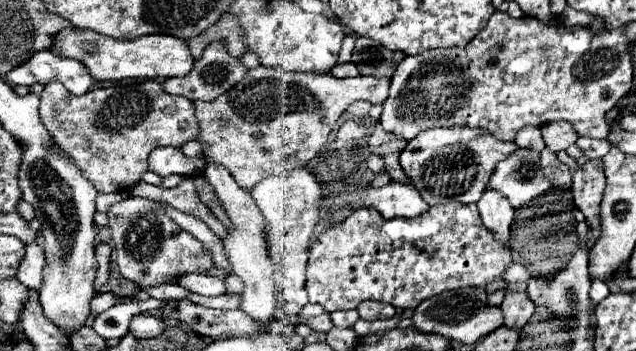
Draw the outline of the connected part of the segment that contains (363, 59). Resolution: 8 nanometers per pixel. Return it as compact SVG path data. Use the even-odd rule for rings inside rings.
M358 37L356 49L352 55L352 61L358 65L360 75L372 75L372 77L392 77L394 69L402 61L404 53L390 51L382 45L368 45L370 39Z

